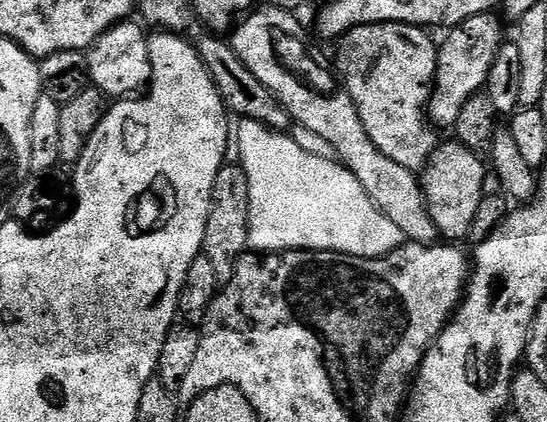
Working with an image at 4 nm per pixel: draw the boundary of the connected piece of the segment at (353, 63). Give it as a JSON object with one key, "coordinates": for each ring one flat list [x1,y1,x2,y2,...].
{"coordinates":[[374,23,353,27,335,46,335,72,354,101,366,135,386,159,413,171,423,170,431,162,438,144,437,130,430,127,428,119,438,45,424,33,418,25]]}

